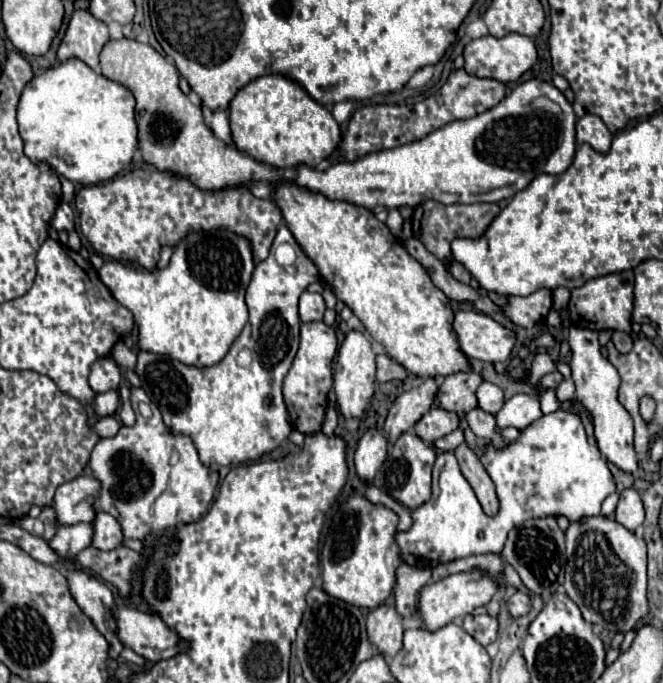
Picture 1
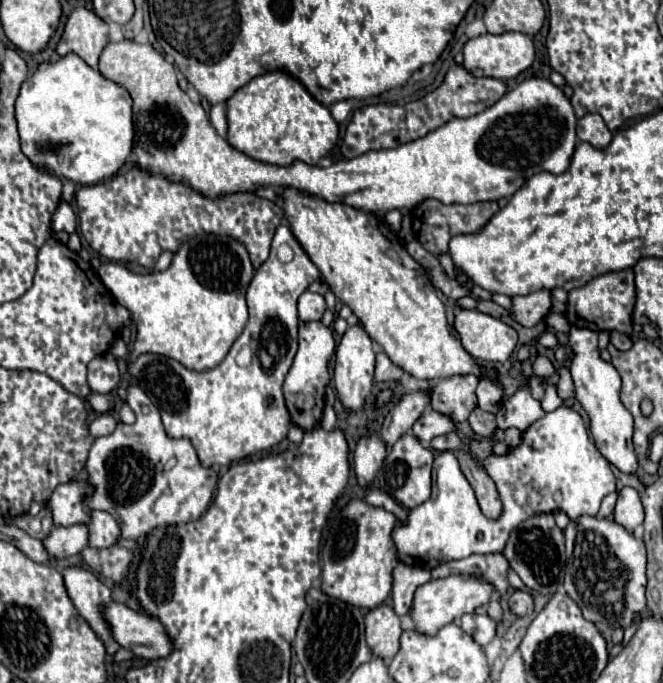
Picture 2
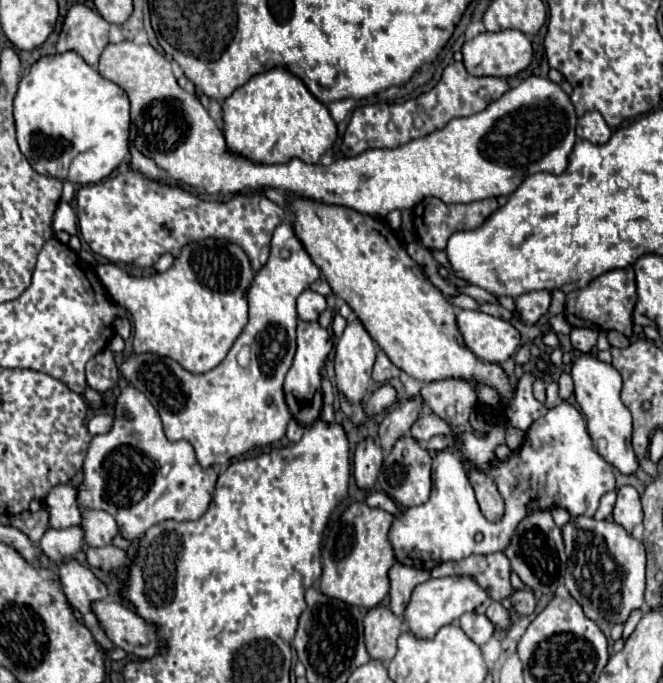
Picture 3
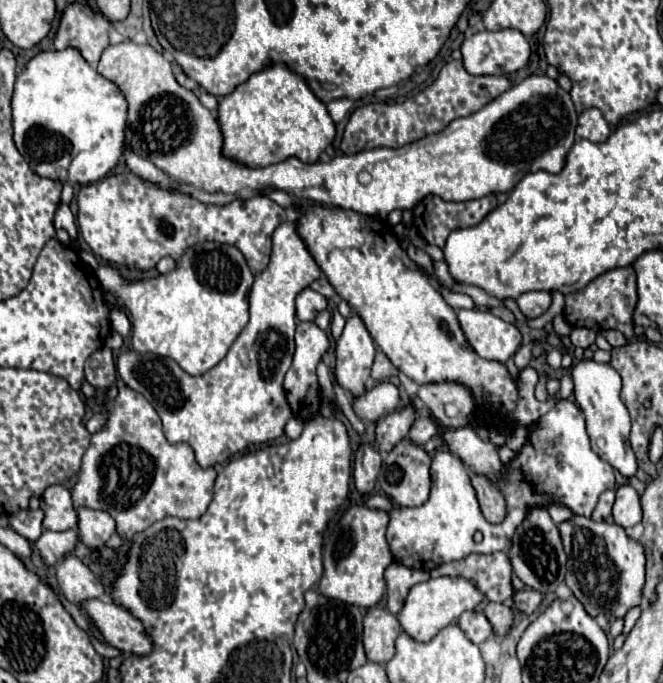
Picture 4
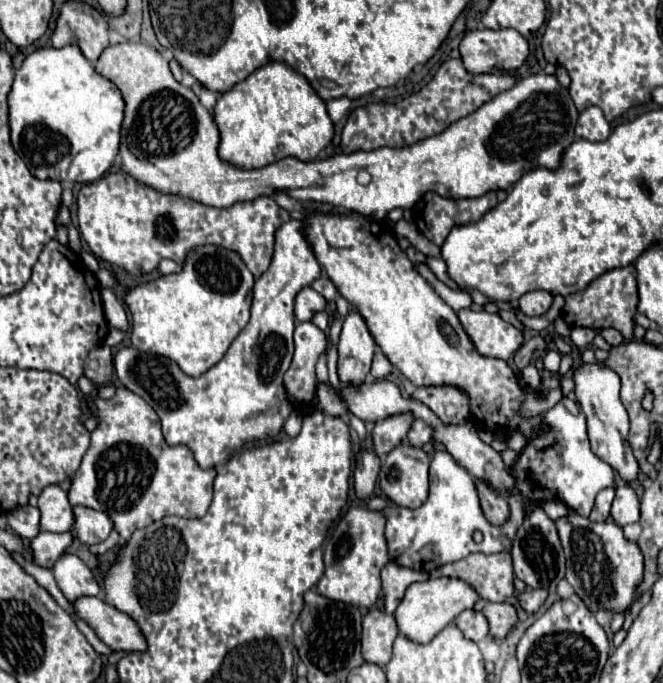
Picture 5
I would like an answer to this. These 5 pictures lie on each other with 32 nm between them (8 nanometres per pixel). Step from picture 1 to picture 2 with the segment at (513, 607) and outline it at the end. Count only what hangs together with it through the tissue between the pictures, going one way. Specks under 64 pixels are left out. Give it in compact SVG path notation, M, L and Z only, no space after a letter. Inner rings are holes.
M516 590L510 600L508 600L508 606L510 606L510 612L516 614L516 616L526 616L534 610L534 602L532 602L532 596L528 592L522 592L522 590Z

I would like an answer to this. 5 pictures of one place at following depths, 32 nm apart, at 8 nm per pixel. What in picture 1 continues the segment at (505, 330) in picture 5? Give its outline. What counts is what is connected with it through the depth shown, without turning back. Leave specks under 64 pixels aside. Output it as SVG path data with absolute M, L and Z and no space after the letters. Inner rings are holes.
M458 310L454 316L454 332L460 350L468 358L486 362L504 362L514 346L514 332L500 326L486 314L474 310Z

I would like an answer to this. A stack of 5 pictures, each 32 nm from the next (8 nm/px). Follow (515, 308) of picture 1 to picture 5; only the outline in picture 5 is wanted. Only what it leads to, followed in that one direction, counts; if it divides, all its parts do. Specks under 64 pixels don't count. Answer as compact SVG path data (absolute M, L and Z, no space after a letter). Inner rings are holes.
M528 292L520 296L518 304L526 316L542 316L552 306L552 294L550 292Z

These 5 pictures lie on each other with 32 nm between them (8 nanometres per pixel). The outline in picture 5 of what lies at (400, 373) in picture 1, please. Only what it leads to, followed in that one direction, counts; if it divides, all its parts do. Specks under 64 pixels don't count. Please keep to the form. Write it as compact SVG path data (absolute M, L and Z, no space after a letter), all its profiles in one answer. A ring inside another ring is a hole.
M376 350L374 362L372 362L372 376L374 376L376 380L382 380L382 378L386 378L390 372L392 372L390 360L388 360L380 350Z

